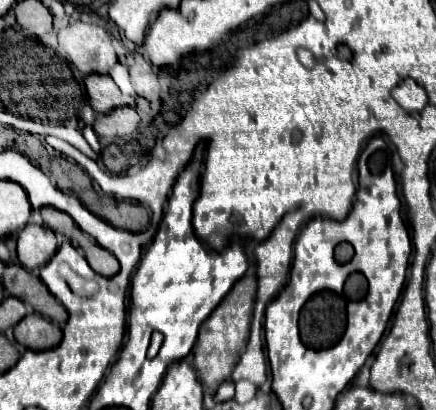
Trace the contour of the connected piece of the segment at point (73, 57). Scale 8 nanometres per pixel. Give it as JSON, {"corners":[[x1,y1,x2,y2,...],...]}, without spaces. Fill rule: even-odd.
{"corners":[[81,20,69,22,57,34,61,48,65,50,69,62,81,74,107,74,109,68,117,62,111,36,105,28,97,24,85,24],[101,58,105,58,101,62]]}

